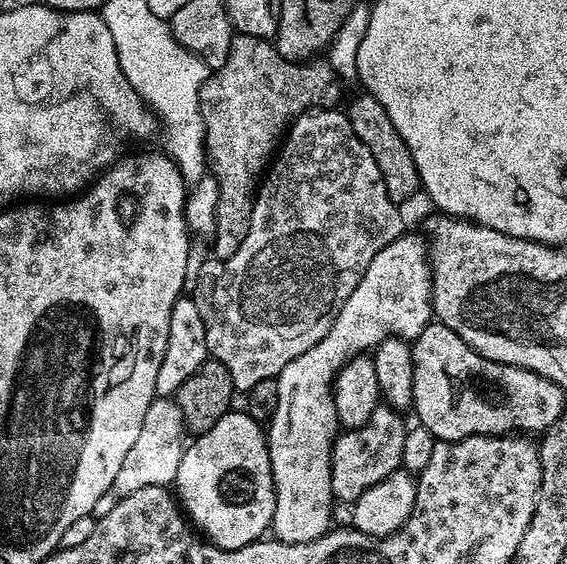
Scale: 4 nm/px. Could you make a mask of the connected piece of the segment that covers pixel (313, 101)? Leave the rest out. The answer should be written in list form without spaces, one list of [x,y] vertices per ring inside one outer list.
[[[231,35],[228,58],[224,58],[224,66],[213,69],[198,92],[198,111],[201,112],[206,127],[204,152],[208,157],[208,164],[210,160],[209,171],[218,183],[218,213],[212,237],[215,261],[232,258],[232,254],[240,250],[240,242],[248,238],[248,226],[252,226],[254,197],[272,157],[277,153],[290,125],[315,106],[321,105],[318,103],[321,102],[322,95],[335,80],[329,63],[286,60],[269,39],[261,36]]]

